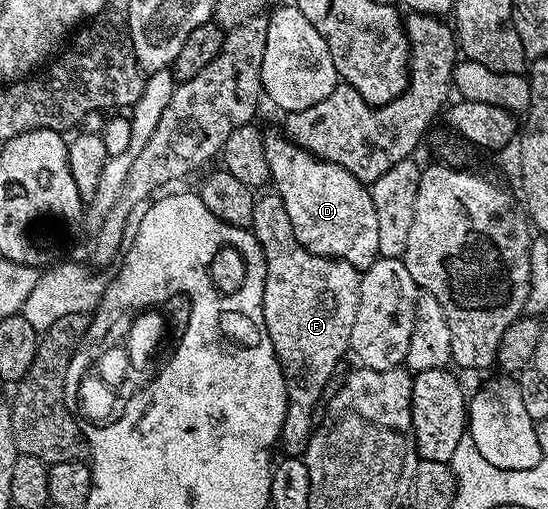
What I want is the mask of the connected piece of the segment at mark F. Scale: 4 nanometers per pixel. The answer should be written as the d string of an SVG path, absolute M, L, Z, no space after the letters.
M275 194L262 195L256 196L250 230L262 246L266 266L262 310L288 391L286 418L279 443L282 448L284 444L289 457L296 458L308 447L308 439L314 431L312 415L316 407L317 412L321 407L340 359L349 355L362 272L350 266L350 262L319 256L303 248L298 238L294 238L294 226L290 226L290 214L286 214L282 198Z

